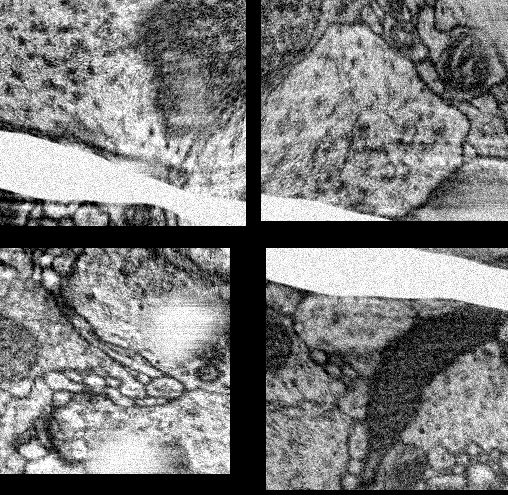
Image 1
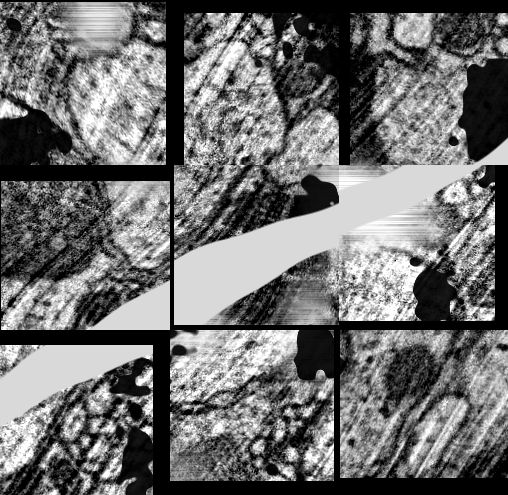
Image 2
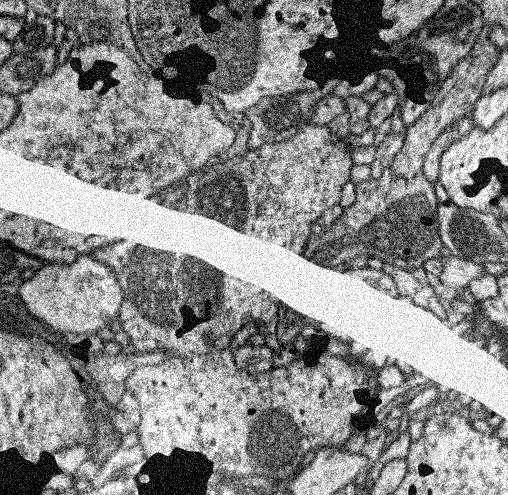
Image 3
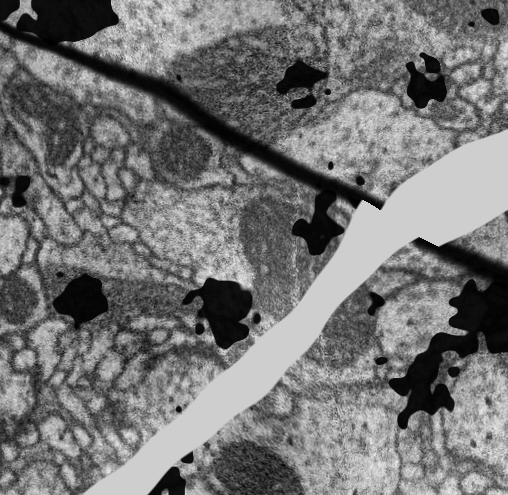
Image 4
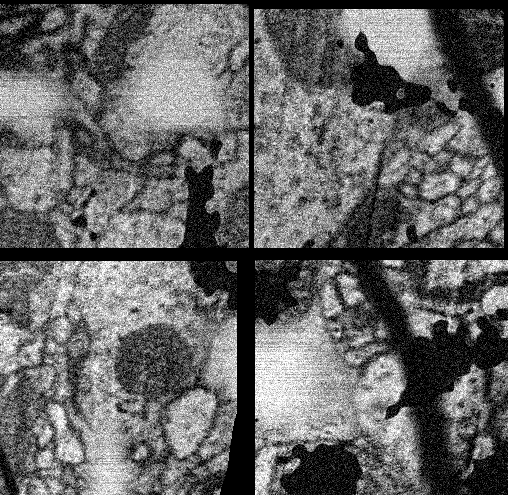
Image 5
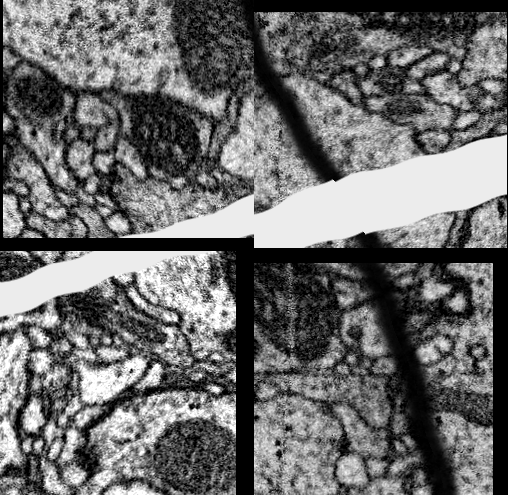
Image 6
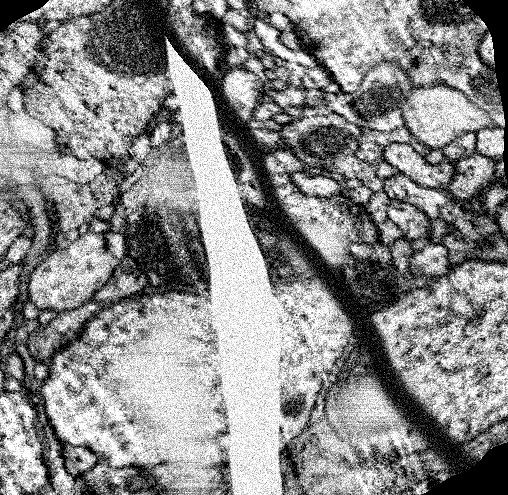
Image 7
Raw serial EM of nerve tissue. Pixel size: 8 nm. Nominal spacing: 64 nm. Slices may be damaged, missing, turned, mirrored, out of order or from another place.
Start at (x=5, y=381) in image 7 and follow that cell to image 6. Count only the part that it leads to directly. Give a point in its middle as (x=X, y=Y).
(x=457, y=302)

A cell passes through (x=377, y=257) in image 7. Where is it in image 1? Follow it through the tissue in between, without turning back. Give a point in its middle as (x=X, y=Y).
(x=89, y=221)

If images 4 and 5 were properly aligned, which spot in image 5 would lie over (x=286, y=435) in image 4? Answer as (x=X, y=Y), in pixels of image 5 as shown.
(x=103, y=333)

